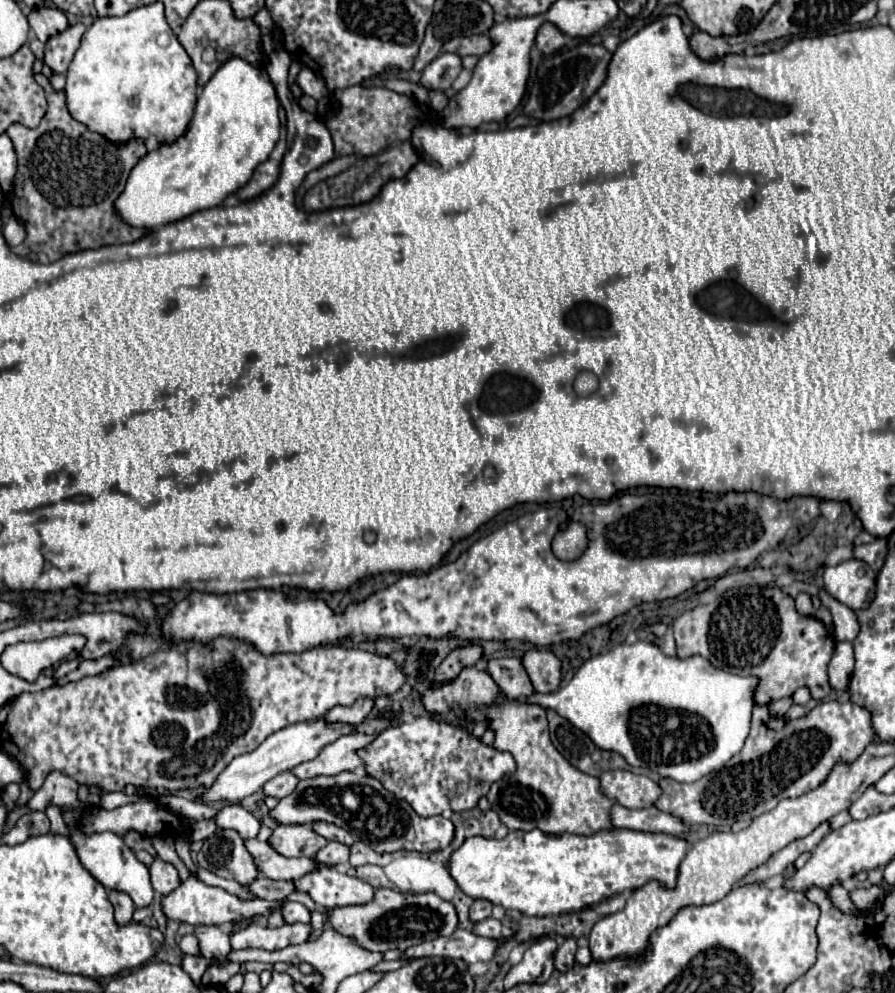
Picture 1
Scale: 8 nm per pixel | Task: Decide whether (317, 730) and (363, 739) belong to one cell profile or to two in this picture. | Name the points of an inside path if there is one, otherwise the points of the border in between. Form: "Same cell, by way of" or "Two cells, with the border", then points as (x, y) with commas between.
Two cells, with the border (292, 771), (299, 764), (314, 760), (320, 755), (321, 750), (325, 746), (341, 739), (341, 736), (356, 735), (356, 732)

